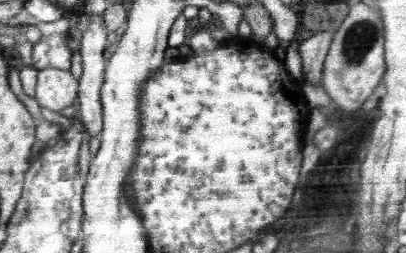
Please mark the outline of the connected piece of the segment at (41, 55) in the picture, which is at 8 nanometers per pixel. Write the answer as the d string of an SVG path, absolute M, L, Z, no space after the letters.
M68 34L42 35L39 43L33 47L32 66L37 70L48 67L66 71L70 69L73 49L70 49Z

